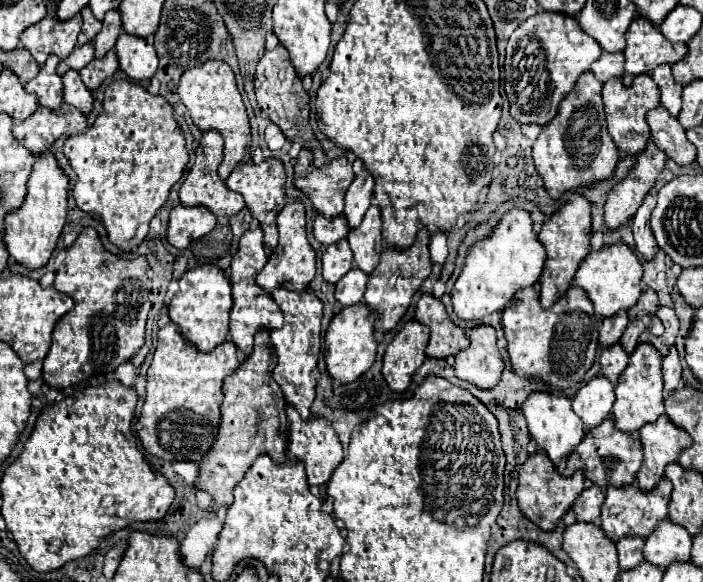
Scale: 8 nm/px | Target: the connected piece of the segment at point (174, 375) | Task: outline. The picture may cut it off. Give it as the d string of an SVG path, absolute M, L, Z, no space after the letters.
M172 320L160 328L156 352L146 376L146 400L140 418L134 420L142 446L168 462L202 460L216 442L220 430L224 376L238 366L240 360L234 342L222 342L212 352L200 352L180 334L180 328Z

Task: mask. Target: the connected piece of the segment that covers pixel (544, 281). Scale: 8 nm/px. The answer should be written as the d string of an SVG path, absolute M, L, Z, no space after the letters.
M572 192L570 198L566 200L566 204L560 210L556 210L554 214L550 214L548 220L542 224L538 240L544 244L546 254L548 254L544 272L540 276L540 302L544 308L552 306L570 288L570 282L576 274L580 260L590 252L590 234L592 234L590 224L592 224L590 222L590 202L582 194L576 194L576 192Z

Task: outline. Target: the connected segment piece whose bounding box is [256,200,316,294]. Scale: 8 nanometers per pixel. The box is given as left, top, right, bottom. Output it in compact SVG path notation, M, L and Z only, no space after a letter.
M294 200L290 204L286 204L276 218L278 224L278 232L280 232L280 242L278 246L272 250L268 264L264 266L264 270L258 274L256 282L270 294L276 286L284 286L290 290L306 290L310 280L314 278L314 264L316 264L316 254L308 242L306 236L306 210L304 204L300 200Z

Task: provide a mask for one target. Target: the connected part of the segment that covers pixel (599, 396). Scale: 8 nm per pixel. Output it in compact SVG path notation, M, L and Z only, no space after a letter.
M594 376L572 398L574 412L584 420L586 428L594 428L610 416L614 404L614 384L606 376Z

